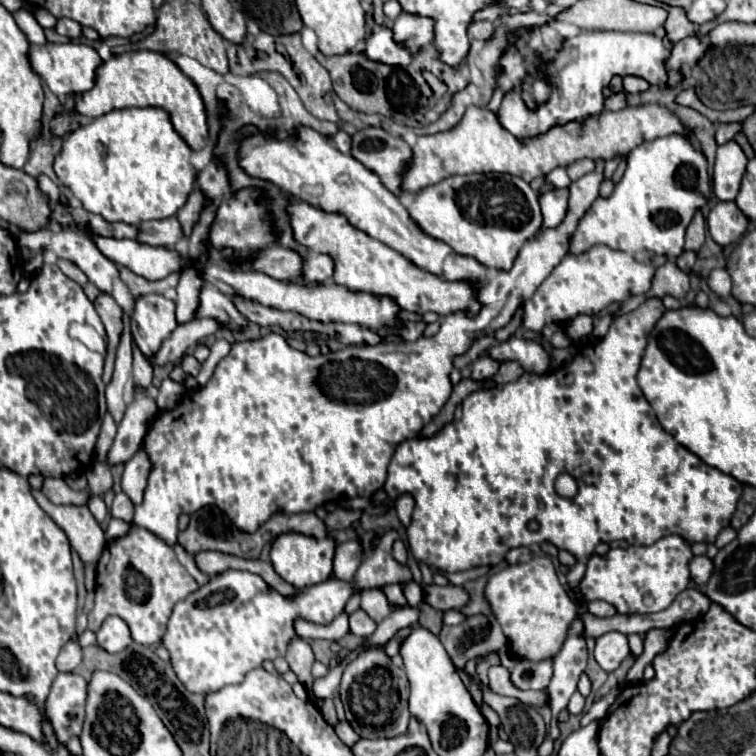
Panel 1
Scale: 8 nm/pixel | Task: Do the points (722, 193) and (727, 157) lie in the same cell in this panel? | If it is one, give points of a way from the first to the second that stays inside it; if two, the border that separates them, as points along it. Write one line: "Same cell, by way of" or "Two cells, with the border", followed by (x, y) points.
Same cell, by way of (723, 175)

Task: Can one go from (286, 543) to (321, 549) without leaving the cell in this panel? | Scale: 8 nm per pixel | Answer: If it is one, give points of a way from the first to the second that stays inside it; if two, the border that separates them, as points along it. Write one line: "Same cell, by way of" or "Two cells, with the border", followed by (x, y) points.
Same cell, by way of (303, 543)

